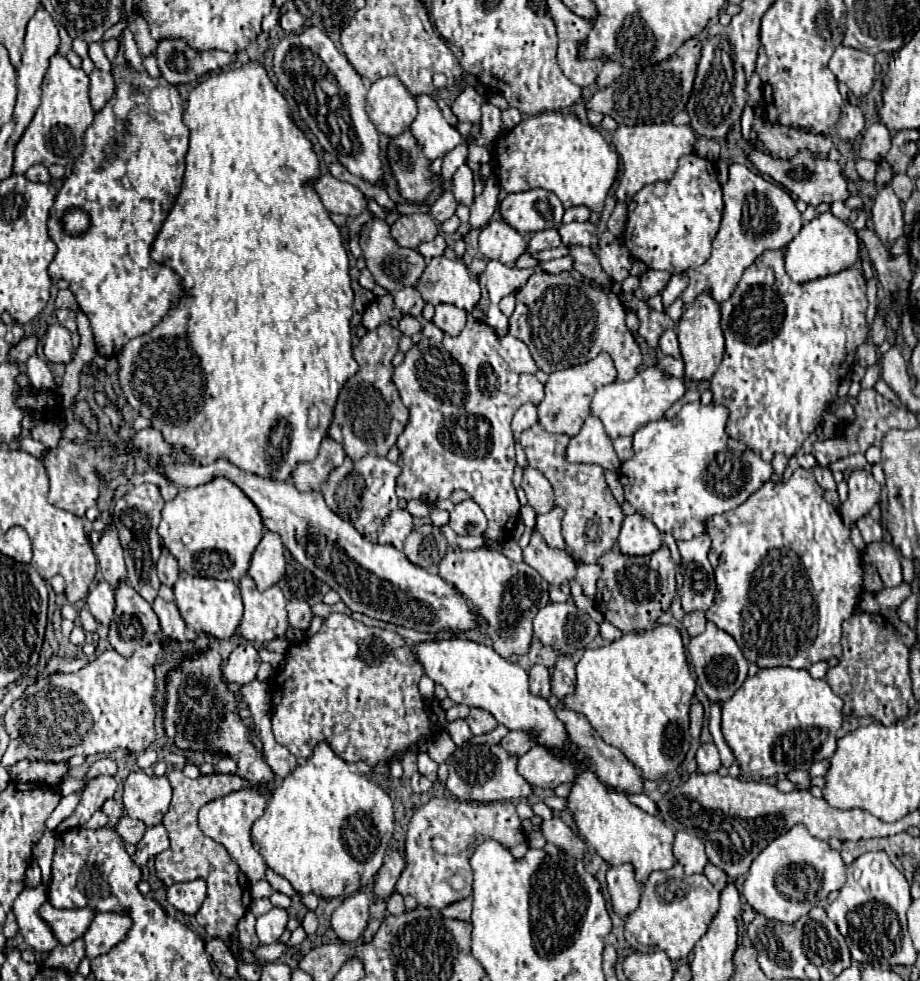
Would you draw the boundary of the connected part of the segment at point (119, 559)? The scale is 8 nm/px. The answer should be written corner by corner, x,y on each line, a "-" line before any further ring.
107,522
99,544
93,546
93,552
99,560
99,568
105,576
105,580
111,586
125,580
127,570
125,570
125,560
123,560
123,548
121,548
121,542
119,542
119,536
117,536
113,522

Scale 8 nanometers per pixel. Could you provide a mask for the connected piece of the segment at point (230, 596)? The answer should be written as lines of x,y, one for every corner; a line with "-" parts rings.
179,570
179,578
173,586
173,592
175,592
175,604
189,628
211,634
215,638
231,638
233,632
237,630
243,616
243,604
235,582
191,576
185,570

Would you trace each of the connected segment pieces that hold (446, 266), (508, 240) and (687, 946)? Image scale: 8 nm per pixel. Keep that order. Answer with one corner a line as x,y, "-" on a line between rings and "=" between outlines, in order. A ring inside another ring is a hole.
445,256
433,258
417,282
417,290
429,304
455,304
457,308
471,310
479,302
479,282
469,276
469,270
459,260
=
491,220
481,228
479,234
479,252
489,260
499,260
503,264
513,264
523,252
527,244
523,236
509,226
505,220
=
675,864
671,870
665,872
653,872
647,882
643,884
643,894
641,894
641,904
637,906
635,912
631,912
625,918
625,940
629,942
629,946
633,946
635,950
639,948
659,948
663,950
673,962
687,958
689,952
693,950
693,946
697,944
697,940
707,932
709,922
713,920
713,916
719,910
719,890
705,878
705,874
691,874
687,876
683,866

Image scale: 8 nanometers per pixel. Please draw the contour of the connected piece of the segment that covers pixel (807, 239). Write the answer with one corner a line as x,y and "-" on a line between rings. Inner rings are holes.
823,212
811,222
803,224
801,232
787,244
785,268
791,280
807,282
813,278
837,274
845,268
851,268
859,258
859,238
855,228
849,222
839,220
831,212

